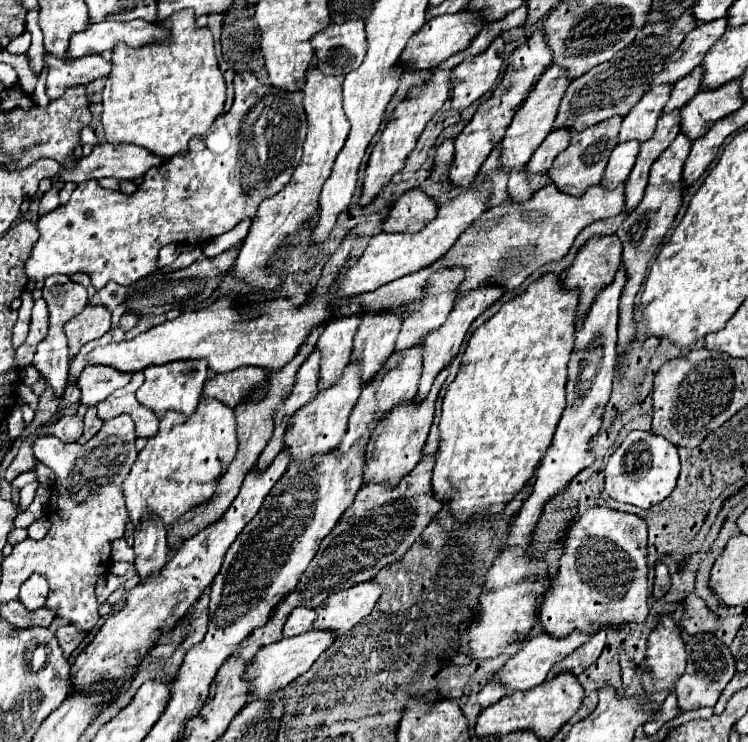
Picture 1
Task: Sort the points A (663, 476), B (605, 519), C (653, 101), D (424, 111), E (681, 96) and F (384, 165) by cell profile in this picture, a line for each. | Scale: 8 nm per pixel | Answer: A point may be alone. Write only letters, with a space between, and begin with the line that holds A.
A
B
C
D F
E

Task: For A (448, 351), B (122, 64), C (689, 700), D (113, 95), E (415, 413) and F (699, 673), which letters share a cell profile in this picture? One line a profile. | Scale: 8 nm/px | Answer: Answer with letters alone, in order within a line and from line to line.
A
B D
C F
E

